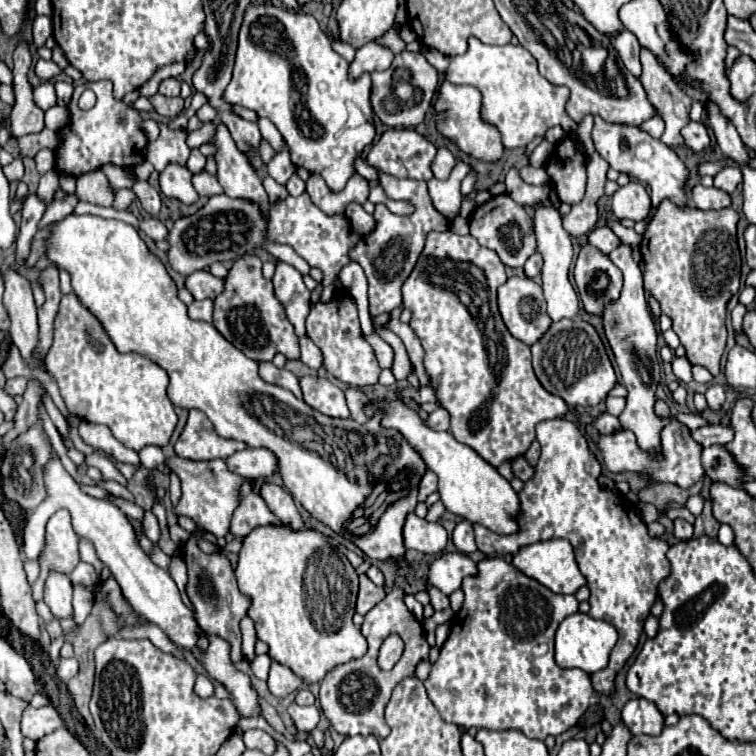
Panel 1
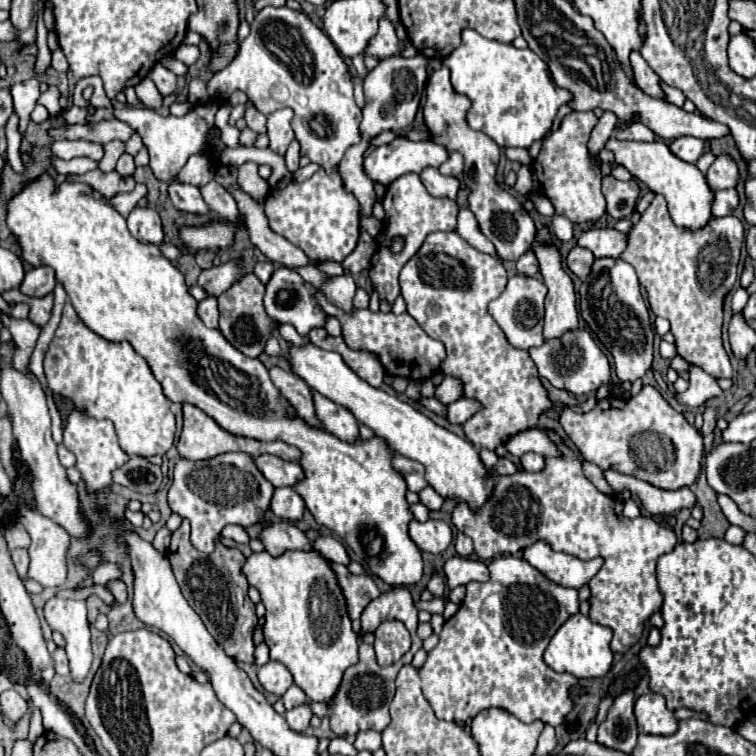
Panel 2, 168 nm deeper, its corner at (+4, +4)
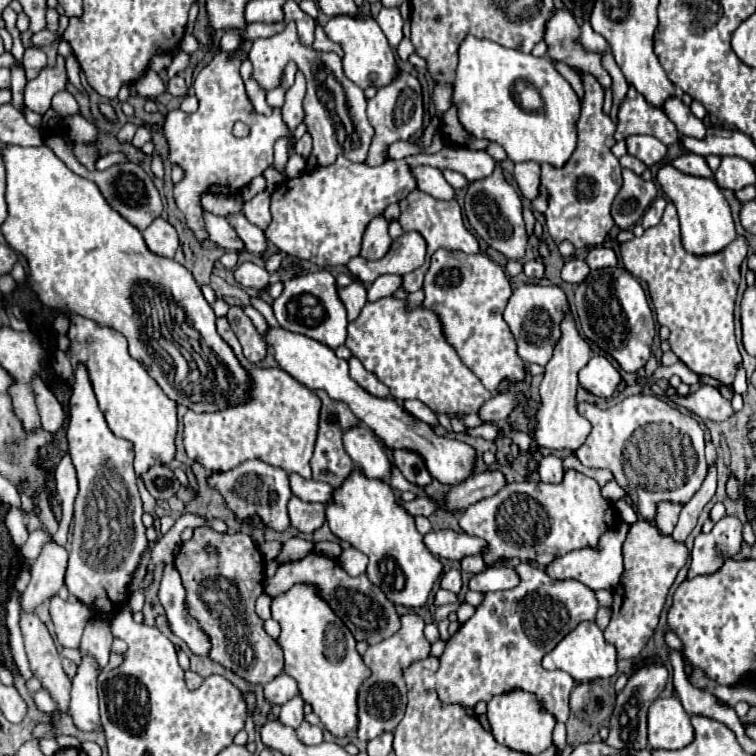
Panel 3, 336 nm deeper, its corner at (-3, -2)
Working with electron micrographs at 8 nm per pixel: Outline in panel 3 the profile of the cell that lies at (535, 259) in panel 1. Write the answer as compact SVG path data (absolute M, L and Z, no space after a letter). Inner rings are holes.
M531 260L531 262L525 262L523 264L523 272L525 272L525 276L531 280L531 282L539 282L541 278L543 278L543 272L545 272L545 268L543 268L543 264L541 262L537 262L537 260Z

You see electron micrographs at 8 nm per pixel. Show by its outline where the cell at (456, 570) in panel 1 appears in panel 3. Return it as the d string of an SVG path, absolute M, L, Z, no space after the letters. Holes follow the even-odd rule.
M503 564L487 566L487 570L483 570L481 574L473 576L469 580L469 588L479 590L479 592L511 590L517 584L519 584L519 576L517 576L515 568L509 568L509 566L503 566Z

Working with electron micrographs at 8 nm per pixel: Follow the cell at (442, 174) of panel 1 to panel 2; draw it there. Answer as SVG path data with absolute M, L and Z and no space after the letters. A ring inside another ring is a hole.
M450 152L448 160L438 168L444 176L460 176L464 170L464 158L460 152Z

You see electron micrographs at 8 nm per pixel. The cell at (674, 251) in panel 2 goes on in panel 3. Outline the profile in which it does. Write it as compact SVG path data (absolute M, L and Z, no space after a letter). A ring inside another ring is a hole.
M667 202L657 226L647 228L641 238L621 244L625 270L647 284L651 304L661 326L671 330L669 346L675 356L695 374L707 374L725 386L733 384L741 354L735 340L733 308L739 288L739 266L747 256L747 240L737 236L723 252L693 256L681 246L679 220L673 202Z

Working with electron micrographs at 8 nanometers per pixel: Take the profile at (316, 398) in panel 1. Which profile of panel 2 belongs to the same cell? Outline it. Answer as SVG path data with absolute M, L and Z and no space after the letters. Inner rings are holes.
M312 390L312 396L314 396L316 416L328 432L332 432L334 436L346 442L358 438L358 420L354 418L354 414L350 414L350 410L338 406L336 402L330 402L330 398L318 394L316 390Z

